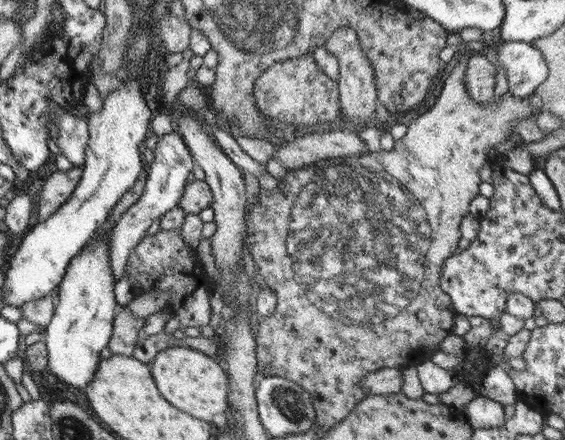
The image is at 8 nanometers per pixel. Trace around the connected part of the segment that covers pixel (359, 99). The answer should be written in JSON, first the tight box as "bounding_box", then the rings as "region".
{"bounding_box":[323,26,376,118],"region":[[[342,26],[332,32],[323,44],[323,48],[333,55],[339,64],[338,101],[340,112],[344,117],[366,118],[375,113],[376,90],[373,82],[371,63],[365,59],[359,46],[355,31],[349,26]]]}

